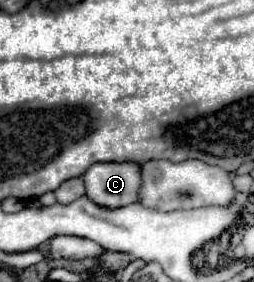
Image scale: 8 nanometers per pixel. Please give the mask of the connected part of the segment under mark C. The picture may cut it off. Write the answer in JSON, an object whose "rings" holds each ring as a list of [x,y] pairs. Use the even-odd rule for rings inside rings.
{"rings":[[[132,162],[94,164],[82,176],[86,196],[104,208],[122,208],[138,202],[140,168]]]}

